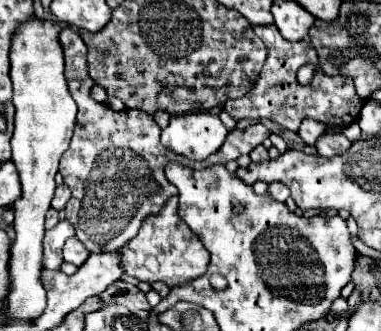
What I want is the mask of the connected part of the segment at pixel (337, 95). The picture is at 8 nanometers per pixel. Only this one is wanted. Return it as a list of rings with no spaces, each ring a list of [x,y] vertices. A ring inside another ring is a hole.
[[[273,25],[255,27],[255,35],[265,43],[269,55],[267,55],[267,61],[265,61],[253,89],[245,97],[225,103],[223,109],[235,121],[245,119],[245,117],[255,119],[255,121],[257,119],[269,119],[269,121],[279,123],[283,129],[297,131],[301,121],[307,119],[307,117],[311,117],[315,121],[321,121],[321,123],[325,123],[327,127],[333,127],[333,129],[343,129],[343,127],[351,125],[359,119],[359,113],[361,113],[361,107],[363,107],[365,101],[357,95],[353,79],[325,75],[319,67],[317,51],[313,51],[313,45],[309,41],[289,43],[287,39],[281,39],[281,33]],[[307,63],[315,65],[315,77],[305,87],[305,85],[299,85],[295,73],[301,65],[307,65]]]

